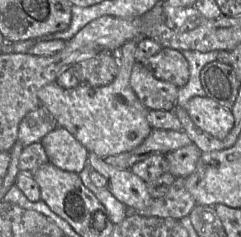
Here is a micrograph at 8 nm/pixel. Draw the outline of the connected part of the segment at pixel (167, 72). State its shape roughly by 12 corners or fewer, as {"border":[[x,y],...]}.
{"border":[[162,48],[142,65],[181,88],[190,78],[180,51]]}

